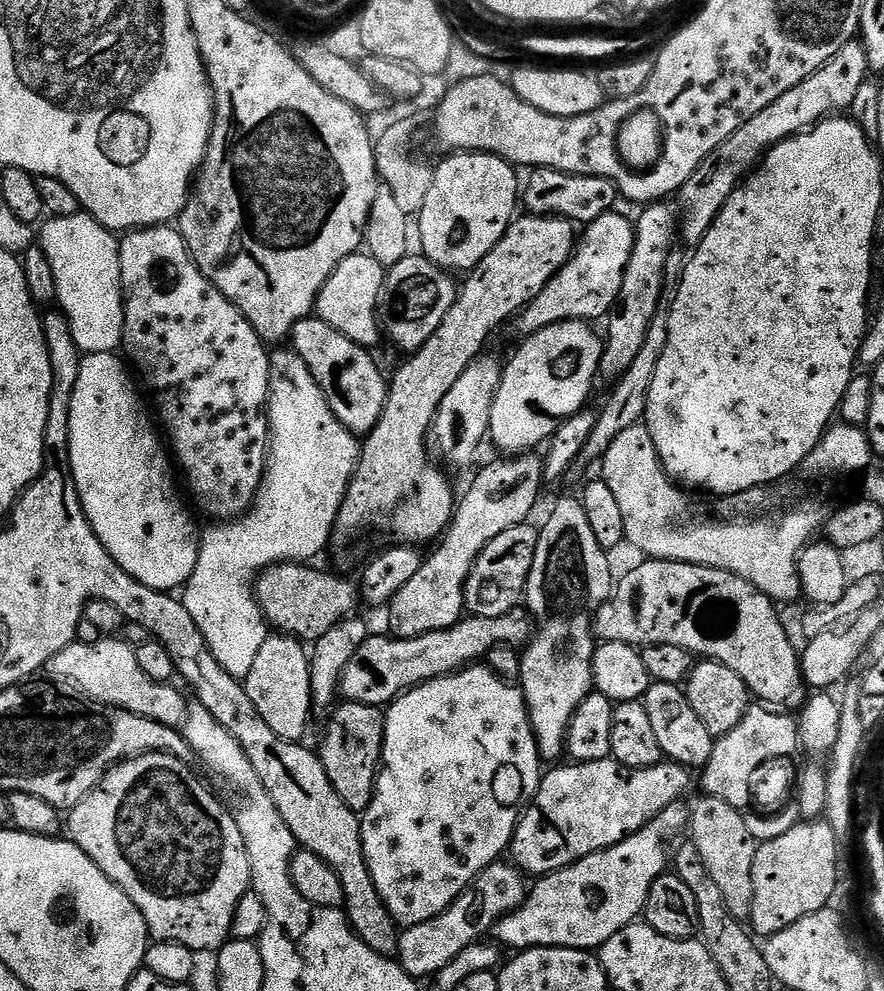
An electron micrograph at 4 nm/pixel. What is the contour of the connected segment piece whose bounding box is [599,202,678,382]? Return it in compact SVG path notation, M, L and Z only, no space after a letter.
M653 202L643 209L640 217L635 217L634 227L636 241L630 254L630 262L626 262L626 270L622 274L622 290L618 290L618 298L608 312L608 340L603 341L604 353L600 359L599 375L609 382L615 382L630 370L630 362L642 350L642 342L646 342L646 330L650 330L650 322L660 305L666 274L666 258L673 252L678 240L678 212L668 202Z

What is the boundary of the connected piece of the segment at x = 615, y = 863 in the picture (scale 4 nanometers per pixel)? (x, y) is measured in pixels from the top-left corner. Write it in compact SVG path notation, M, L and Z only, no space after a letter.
M677 802L666 806L658 818L645 824L639 832L628 836L622 842L610 846L601 852L590 854L582 858L577 864L569 868L563 868L552 872L549 876L541 876L531 885L530 891L525 895L520 907L514 909L510 914L503 916L497 924L493 924L490 932L497 945L505 949L523 950L525 948L583 948L585 950L598 950L618 930L622 930L628 924L633 923L643 913L644 903L648 897L650 886L659 876L665 875L667 866L670 864L670 852L668 856L668 843L687 829L690 824L690 812L683 803Z

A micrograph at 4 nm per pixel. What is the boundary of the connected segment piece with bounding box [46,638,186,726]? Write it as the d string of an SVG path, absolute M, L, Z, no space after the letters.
M102 638L96 645L74 642L50 658L46 672L52 675L49 677L53 681L74 688L99 704L121 708L163 724L180 726L184 723L186 700L180 697L179 690L172 688L171 683L159 684L146 678L142 666L138 666L135 647L131 643L123 644L120 638Z

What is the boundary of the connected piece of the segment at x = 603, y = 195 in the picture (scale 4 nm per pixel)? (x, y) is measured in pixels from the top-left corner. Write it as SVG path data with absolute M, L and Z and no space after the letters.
M538 168L527 173L526 179L522 184L522 204L533 216L557 216L563 220L572 221L576 226L587 226L592 224L602 214L613 211L617 207L618 193L616 185L611 184L606 178L597 176L571 176L565 172L559 172L553 168Z

